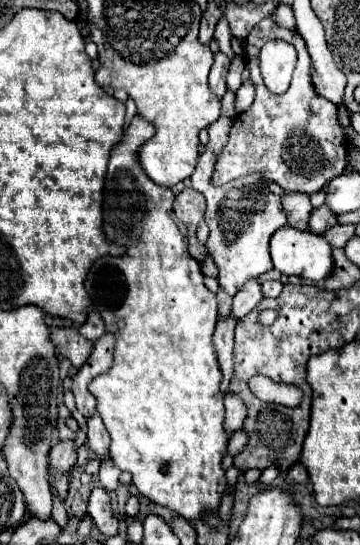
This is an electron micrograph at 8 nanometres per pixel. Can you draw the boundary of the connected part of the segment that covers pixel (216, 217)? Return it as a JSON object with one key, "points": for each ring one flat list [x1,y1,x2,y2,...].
{"points":[[228,91,222,97,220,119,208,127,210,141,208,141,208,145,206,145,200,161,198,161,198,167,192,175,192,187,198,189,206,197,204,221,210,227,210,237,206,241,206,247,208,247,214,263,220,269,218,283,228,295,236,295,238,289,242,289,242,285,246,283,246,279,258,277,258,275,262,275,262,273,266,273,274,267,268,243,270,243,270,237,274,235,274,231,288,225,282,201,280,201,278,195,270,193,262,185,264,177,258,177,258,175,248,177,246,175,246,177,234,179,234,181,230,181,222,187,214,187,210,183,210,175,214,171,212,165,210,165,210,149,222,149,226,145,226,133,230,131,234,119,236,119,234,93]]}

